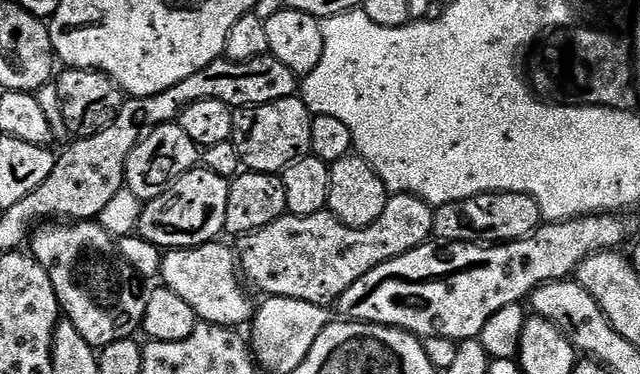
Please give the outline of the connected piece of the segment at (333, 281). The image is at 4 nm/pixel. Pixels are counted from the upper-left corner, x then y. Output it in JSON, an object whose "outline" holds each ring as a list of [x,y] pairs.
{"outline":[[[389,194],[386,201],[386,209],[382,209],[382,217],[378,217],[378,221],[374,221],[365,227],[348,227],[342,221],[338,221],[336,216],[327,210],[319,211],[313,215],[290,215],[285,214],[281,219],[275,219],[270,225],[266,225],[257,231],[251,231],[249,235],[239,236],[238,242],[235,244],[234,250],[238,256],[238,266],[246,276],[247,282],[253,288],[257,287],[260,291],[265,291],[265,296],[276,296],[278,298],[297,298],[298,301],[312,302],[316,306],[323,307],[325,305],[335,304],[342,293],[346,293],[346,289],[350,289],[350,285],[354,285],[354,281],[358,281],[358,277],[366,277],[366,273],[370,273],[370,269],[374,269],[378,265],[382,265],[386,261],[390,261],[394,257],[398,257],[402,253],[406,253],[415,247],[421,247],[423,243],[429,242],[433,238],[432,234],[432,217],[434,208],[432,204],[427,203],[424,199],[420,199],[416,195],[398,195]]]}

